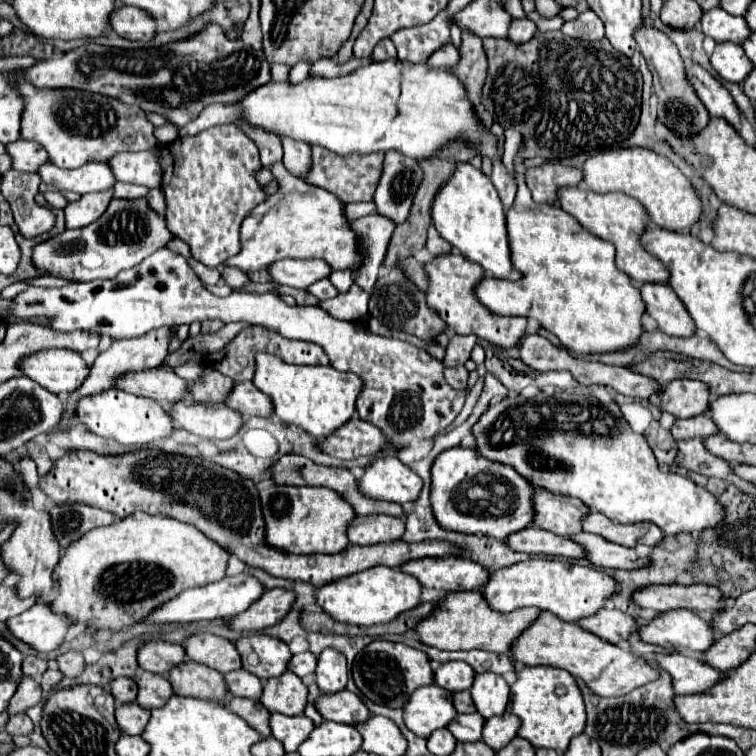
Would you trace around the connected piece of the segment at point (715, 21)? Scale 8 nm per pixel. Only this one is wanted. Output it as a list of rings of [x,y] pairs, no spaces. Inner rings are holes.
[[[712,8],[704,12],[700,24],[702,24],[704,36],[714,38],[716,42],[740,44],[750,34],[750,28],[742,16],[732,16],[720,8]]]

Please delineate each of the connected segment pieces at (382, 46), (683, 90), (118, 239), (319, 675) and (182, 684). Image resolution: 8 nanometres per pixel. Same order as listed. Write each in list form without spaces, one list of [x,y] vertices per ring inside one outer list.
[[[384,38],[378,42],[378,46],[372,50],[372,62],[382,62],[382,60],[388,60],[392,56],[396,56],[396,48],[392,44],[390,38]]]
[[[650,26],[640,28],[640,34],[636,34],[636,42],[638,42],[642,56],[648,62],[650,72],[654,74],[654,90],[658,96],[656,124],[660,124],[660,128],[664,128],[668,132],[674,132],[680,138],[692,138],[692,136],[700,134],[708,126],[710,114],[704,108],[702,100],[696,96],[694,88],[686,80],[684,60],[680,58],[676,44],[664,32],[650,28]]]
[[[112,198],[108,210],[100,216],[100,220],[92,222],[82,230],[66,230],[34,248],[32,258],[36,258],[36,266],[44,266],[48,274],[62,276],[78,282],[88,282],[96,278],[114,278],[120,270],[132,268],[142,262],[152,252],[164,248],[174,234],[166,226],[166,218],[154,212],[148,204],[148,198],[124,200]]]
[[[326,648],[318,656],[318,666],[316,666],[316,684],[320,692],[340,692],[346,688],[348,680],[348,668],[346,668],[346,658],[342,652]]]
[[[186,660],[170,670],[168,680],[172,684],[172,690],[180,696],[222,702],[228,692],[224,686],[224,676],[220,672],[192,660]]]

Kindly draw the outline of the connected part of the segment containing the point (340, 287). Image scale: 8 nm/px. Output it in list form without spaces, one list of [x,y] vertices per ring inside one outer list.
[[[334,272],[332,274],[332,278],[330,278],[330,282],[334,284],[334,288],[340,292],[340,294],[344,294],[344,292],[348,292],[348,288],[352,286],[352,272]]]

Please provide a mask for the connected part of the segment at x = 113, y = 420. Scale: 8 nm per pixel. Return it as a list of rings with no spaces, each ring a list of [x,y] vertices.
[[[108,390],[104,394],[94,394],[92,398],[82,398],[76,412],[78,420],[86,424],[88,430],[92,430],[102,438],[116,440],[124,446],[148,446],[154,440],[170,438],[174,430],[172,416],[162,404],[122,390]]]

